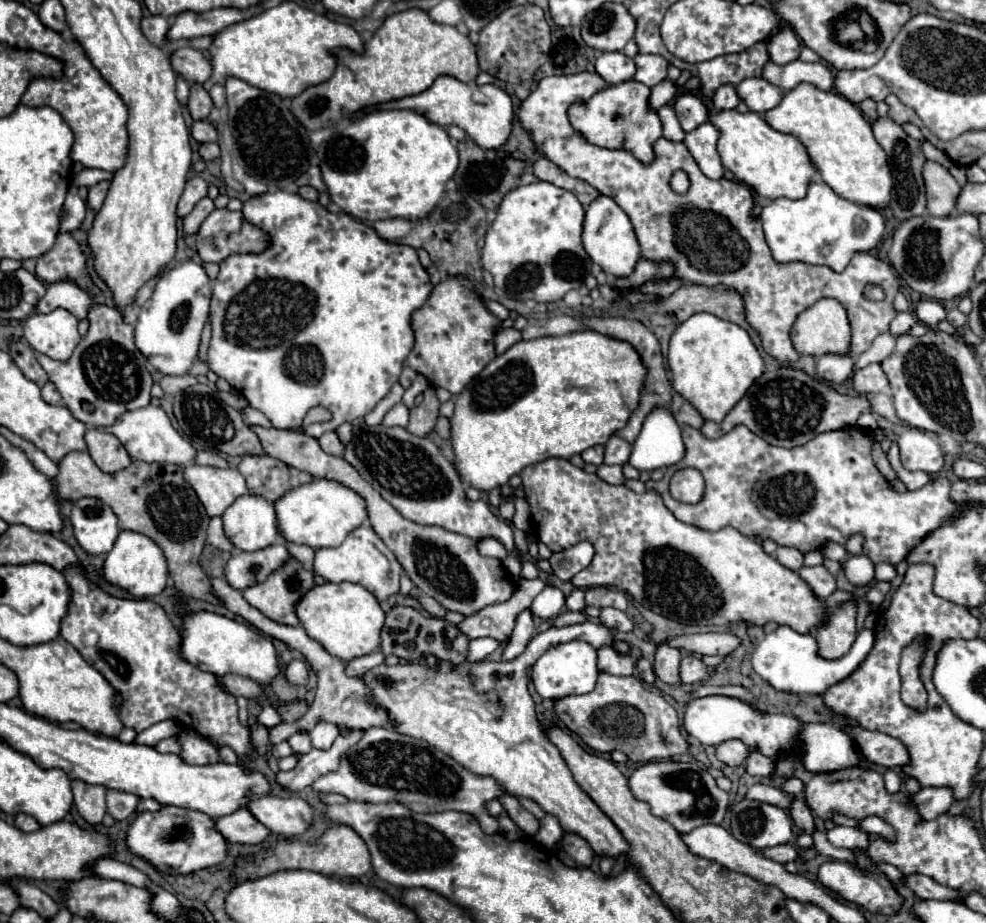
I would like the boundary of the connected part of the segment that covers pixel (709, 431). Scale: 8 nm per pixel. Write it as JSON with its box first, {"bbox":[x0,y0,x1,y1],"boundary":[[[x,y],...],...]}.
{"bbox":[700,422,724,440],"boundary":[[[704,422],[702,428],[700,428],[700,432],[702,432],[706,438],[710,438],[710,440],[720,438],[720,436],[724,434],[724,432],[722,432],[722,424],[716,424],[716,422]]]}

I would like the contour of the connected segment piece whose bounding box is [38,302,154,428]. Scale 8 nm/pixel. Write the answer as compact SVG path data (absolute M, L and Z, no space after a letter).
M94 302L88 310L88 320L88 334L80 340L74 354L66 362L56 362L48 356L38 356L38 362L60 390L66 408L76 420L86 426L106 428L122 414L148 406L152 400L150 390L154 380L146 368L146 358L134 346L134 328L122 322L116 308Z

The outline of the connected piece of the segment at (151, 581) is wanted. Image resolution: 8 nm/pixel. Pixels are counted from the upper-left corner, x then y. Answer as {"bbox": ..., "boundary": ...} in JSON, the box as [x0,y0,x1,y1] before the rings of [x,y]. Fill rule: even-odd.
{"bbox":[104,530,168,598],"boundary":[[[122,530],[112,552],[104,562],[104,578],[124,590],[128,590],[134,598],[152,598],[160,594],[168,586],[168,562],[162,548],[144,534]]]}

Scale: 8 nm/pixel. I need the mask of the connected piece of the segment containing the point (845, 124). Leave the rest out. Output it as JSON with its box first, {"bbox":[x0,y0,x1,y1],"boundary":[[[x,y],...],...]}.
{"bbox":[764,82,894,208],"boundary":[[[802,82],[796,88],[792,88],[790,92],[786,92],[784,98],[780,100],[780,104],[764,114],[764,120],[774,130],[796,136],[806,146],[814,166],[818,168],[818,174],[834,192],[838,192],[838,196],[842,196],[850,202],[856,202],[856,204],[872,206],[872,208],[888,206],[894,184],[892,184],[892,176],[890,176],[890,166],[886,164],[886,152],[882,152],[882,146],[874,140],[872,128],[864,120],[860,108],[856,104],[852,104],[844,96],[838,96],[836,92],[824,92],[824,90],[816,88],[814,84]]]}

